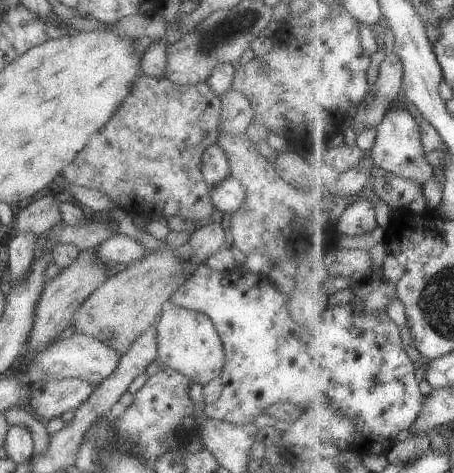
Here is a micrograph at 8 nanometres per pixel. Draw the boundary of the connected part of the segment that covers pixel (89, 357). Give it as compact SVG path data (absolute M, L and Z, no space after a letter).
M73 333L64 340L56 340L40 348L34 360L28 364L25 381L28 383L48 382L48 380L79 379L98 385L116 369L120 356L102 342L89 335Z

